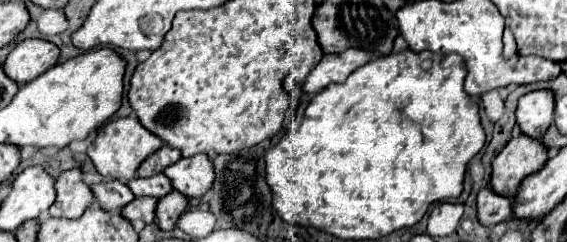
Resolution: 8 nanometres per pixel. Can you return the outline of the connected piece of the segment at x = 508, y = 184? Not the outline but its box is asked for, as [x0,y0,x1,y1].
[490,136,548,198]

